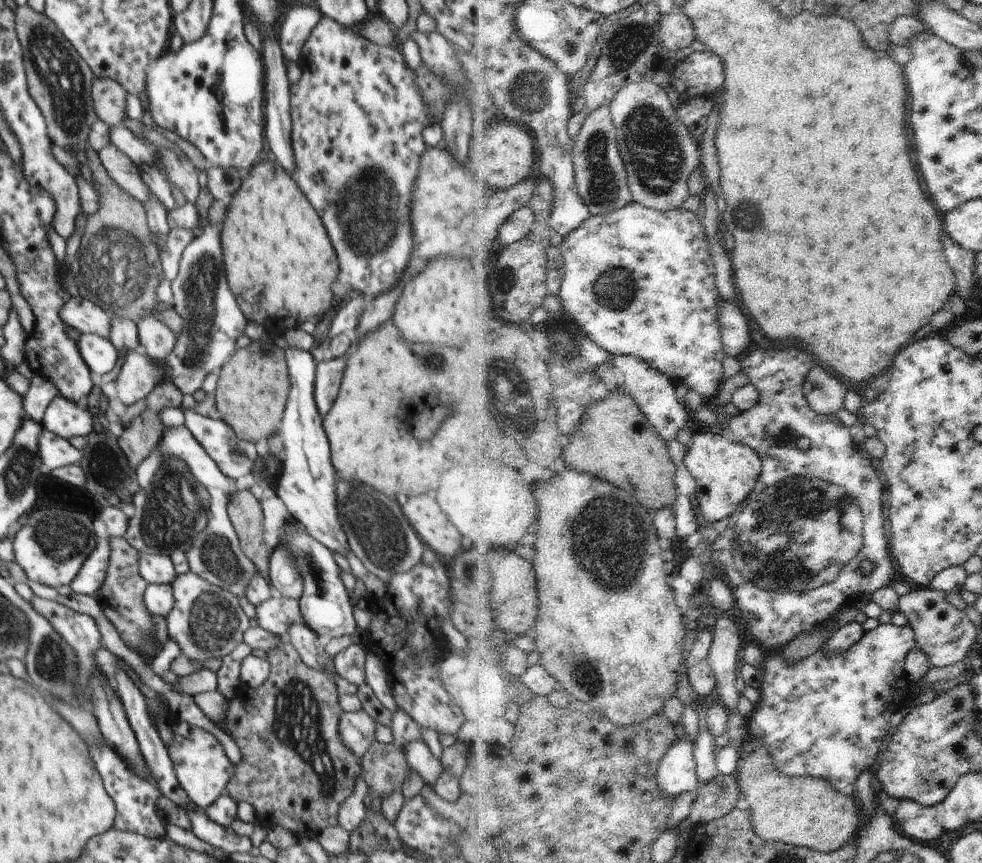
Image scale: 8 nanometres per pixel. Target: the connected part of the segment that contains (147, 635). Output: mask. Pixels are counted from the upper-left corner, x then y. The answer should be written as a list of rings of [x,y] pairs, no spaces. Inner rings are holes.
[[[109,537],[109,566],[102,587],[93,595],[108,621],[121,635],[122,641],[136,652],[151,651],[153,623],[150,612],[143,604],[143,595],[148,583],[139,574],[138,558],[140,552],[130,546],[124,537]]]

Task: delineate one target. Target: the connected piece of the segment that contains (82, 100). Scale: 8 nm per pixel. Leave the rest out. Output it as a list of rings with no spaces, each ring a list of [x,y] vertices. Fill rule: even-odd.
[[[27,5],[16,10],[15,32],[23,53],[28,93],[41,111],[47,136],[54,145],[62,148],[79,148],[86,144],[90,126],[98,119],[91,98],[94,75],[90,66],[50,18],[32,11]]]

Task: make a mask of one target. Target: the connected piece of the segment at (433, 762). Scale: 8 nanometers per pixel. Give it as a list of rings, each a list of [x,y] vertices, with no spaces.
[[[422,740],[407,742],[403,752],[407,764],[418,772],[425,783],[433,786],[444,769],[441,760],[432,756],[428,746]]]

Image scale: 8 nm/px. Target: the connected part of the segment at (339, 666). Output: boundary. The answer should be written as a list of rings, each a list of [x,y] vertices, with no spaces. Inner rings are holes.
[[[352,644],[332,658],[333,668],[343,680],[356,687],[365,684],[364,663],[367,653],[363,646]]]

